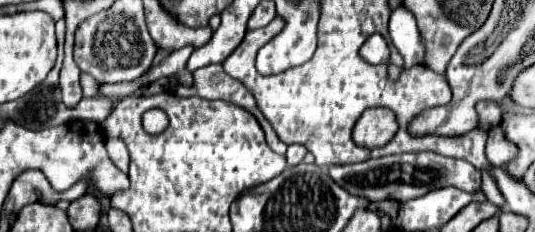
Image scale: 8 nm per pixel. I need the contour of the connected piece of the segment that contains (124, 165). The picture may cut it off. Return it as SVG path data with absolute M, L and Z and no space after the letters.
M106 139L106 149L108 149L108 157L112 159L112 163L126 173L128 171L128 149L126 149L124 141L122 139Z

